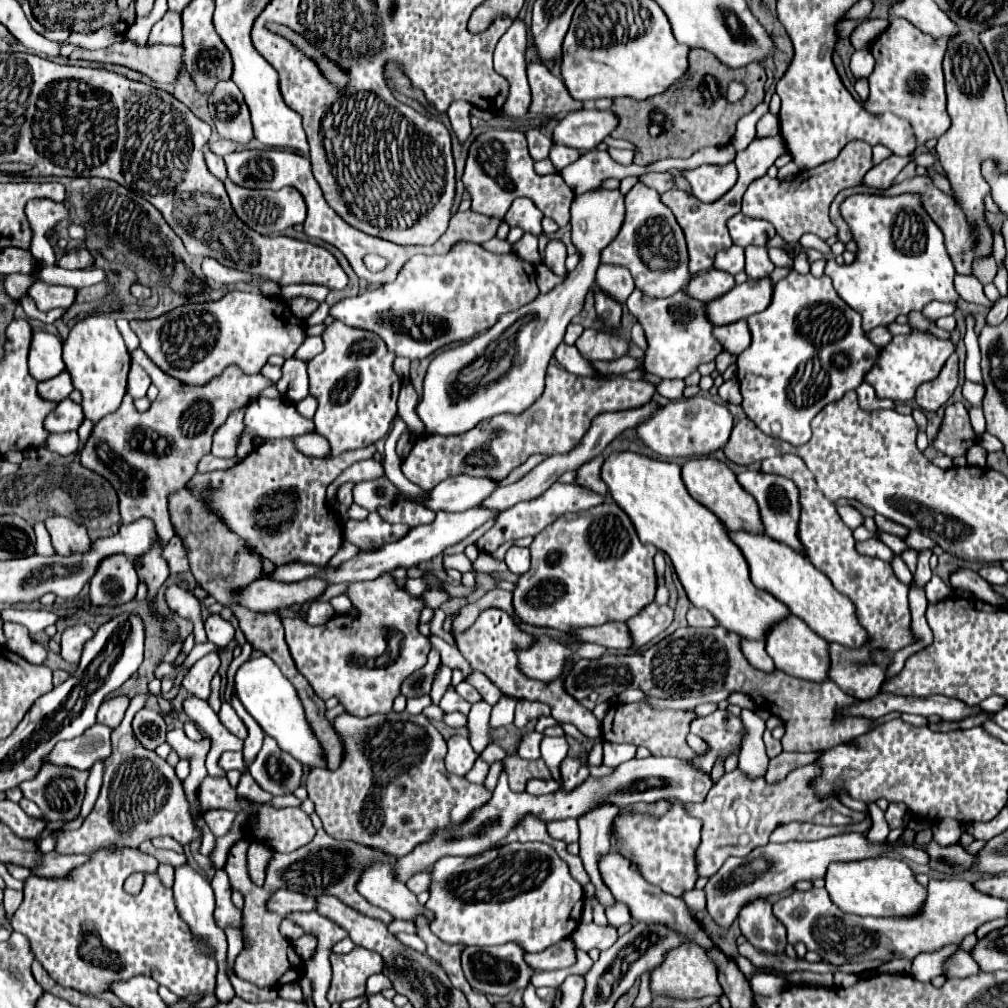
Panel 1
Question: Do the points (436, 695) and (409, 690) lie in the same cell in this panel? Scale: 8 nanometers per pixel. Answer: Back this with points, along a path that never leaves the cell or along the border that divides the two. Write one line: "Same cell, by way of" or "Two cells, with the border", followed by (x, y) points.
Two cells, with the border (430, 694), (432, 684), (435, 679), (435, 675), (438, 673), (441, 664)

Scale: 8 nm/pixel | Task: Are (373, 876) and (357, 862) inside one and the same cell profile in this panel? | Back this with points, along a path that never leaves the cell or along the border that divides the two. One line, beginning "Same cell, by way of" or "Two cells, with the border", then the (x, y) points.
Two cells, with the border (362, 873), (366, 869), (368, 869), (369, 866), (382, 863), (389, 863), (392, 861)

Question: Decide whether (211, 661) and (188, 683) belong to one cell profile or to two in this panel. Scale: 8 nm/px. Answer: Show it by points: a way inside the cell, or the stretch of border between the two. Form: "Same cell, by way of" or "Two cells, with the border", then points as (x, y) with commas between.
Same cell, by way of (198, 671)

